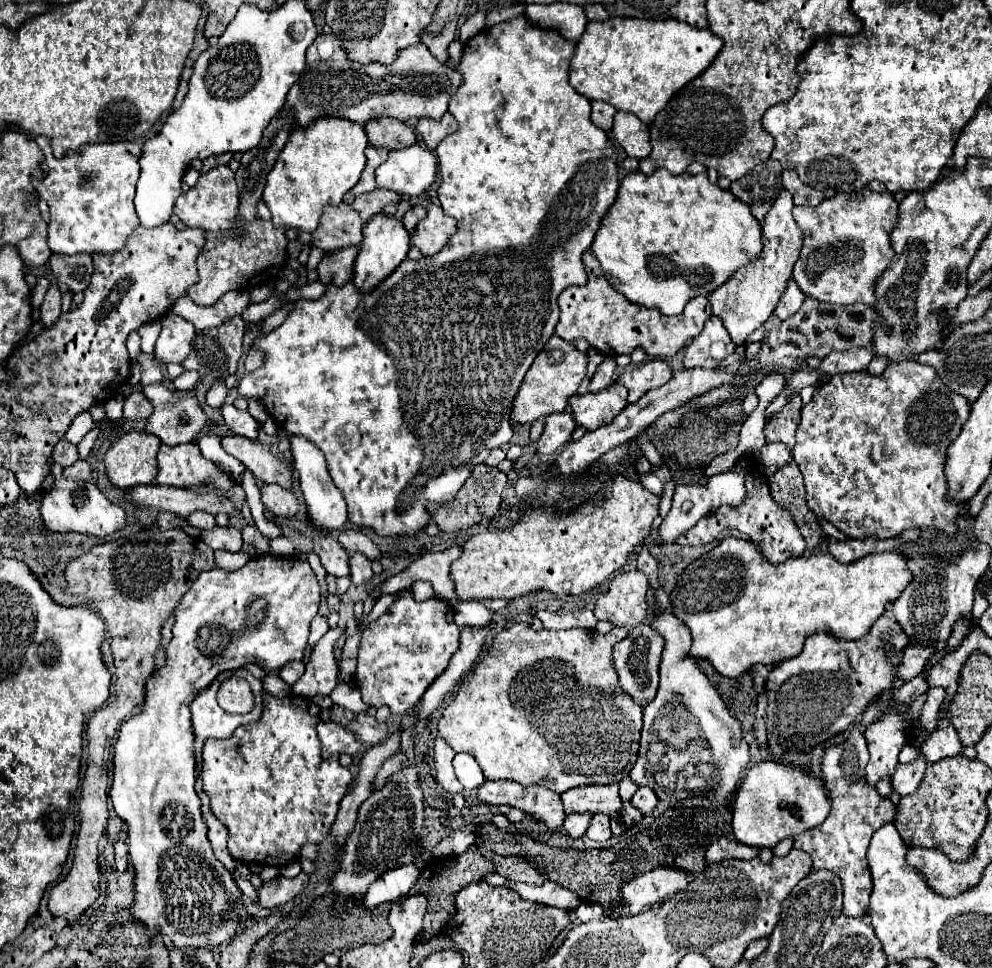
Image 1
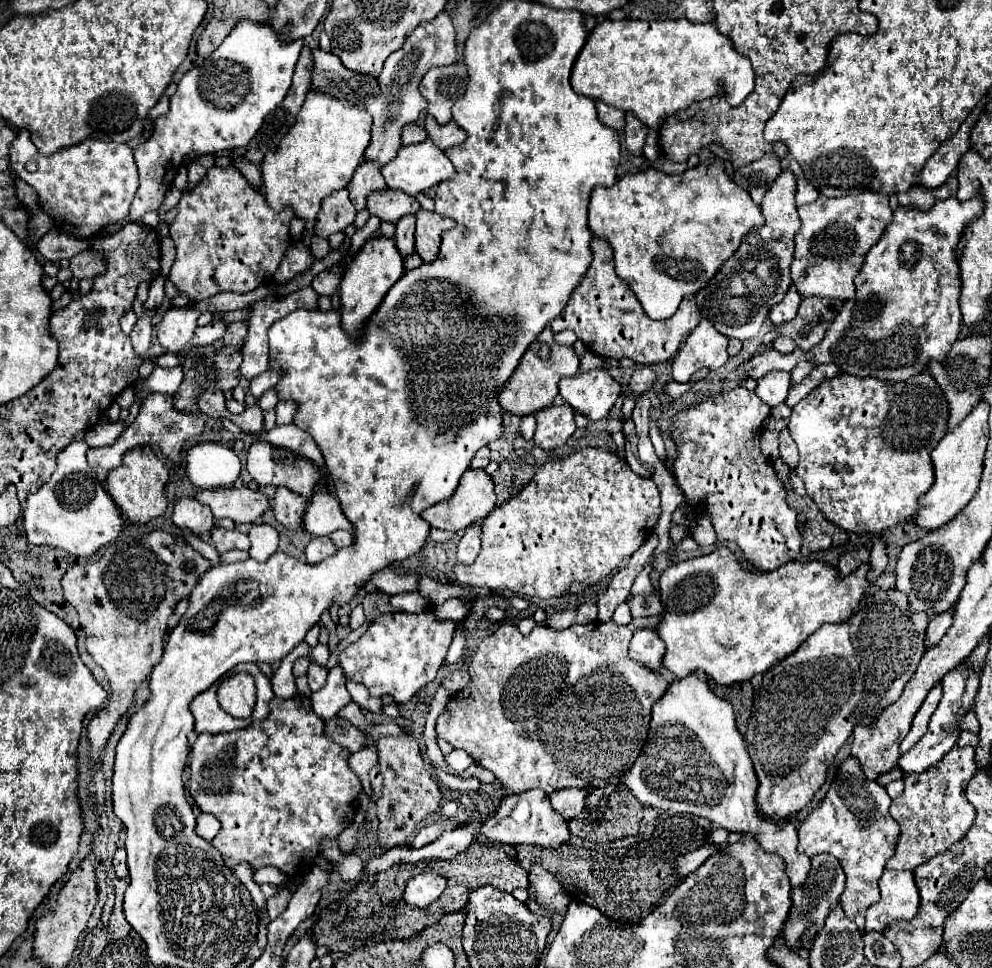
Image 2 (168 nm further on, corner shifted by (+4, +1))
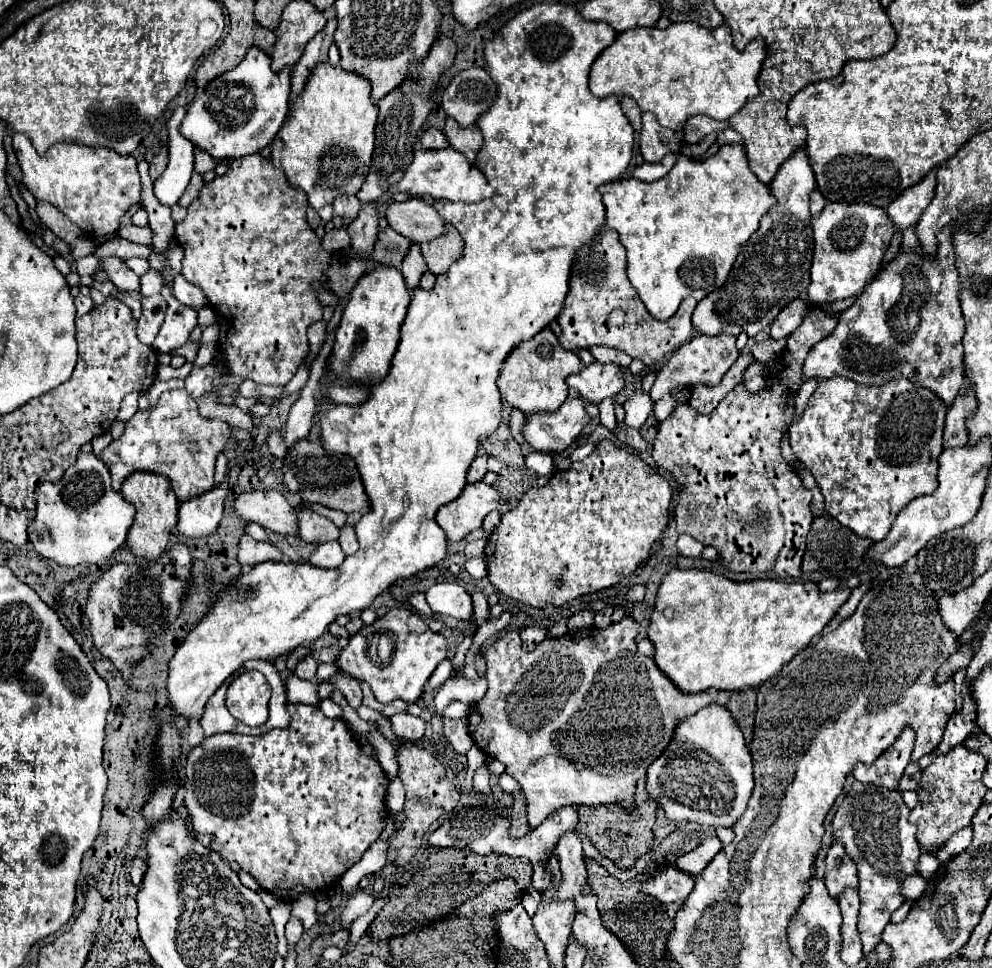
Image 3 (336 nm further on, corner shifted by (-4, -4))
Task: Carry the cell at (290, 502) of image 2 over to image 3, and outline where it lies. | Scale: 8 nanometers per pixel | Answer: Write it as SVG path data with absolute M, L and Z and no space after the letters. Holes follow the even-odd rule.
M298 510L298 526L300 526L300 538L304 542L314 542L314 544L322 544L322 542L330 542L330 540L338 540L340 530L338 526L334 526L332 520L312 512L312 510Z

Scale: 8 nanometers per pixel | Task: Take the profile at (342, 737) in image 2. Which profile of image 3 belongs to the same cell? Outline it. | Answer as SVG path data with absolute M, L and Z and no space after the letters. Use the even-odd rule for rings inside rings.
M368 732L368 734L358 736L358 738L360 738L362 744L370 744L370 746L376 750L376 754L378 754L378 758L380 758L380 765L387 777L390 780L397 777L398 763L392 744L390 744L380 732Z

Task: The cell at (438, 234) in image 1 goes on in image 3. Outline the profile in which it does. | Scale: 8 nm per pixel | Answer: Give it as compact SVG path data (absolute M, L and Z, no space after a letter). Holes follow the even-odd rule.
M448 224L444 236L434 238L430 242L424 242L420 248L422 248L422 256L426 260L428 272L438 276L438 274L446 272L462 256L462 238Z

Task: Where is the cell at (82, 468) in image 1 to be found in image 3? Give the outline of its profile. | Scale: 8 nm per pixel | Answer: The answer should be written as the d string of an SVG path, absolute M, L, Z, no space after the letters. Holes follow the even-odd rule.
M170 390L160 396L156 408L138 410L118 440L100 452L100 460L112 474L112 488L118 492L122 482L134 472L154 472L170 480L178 500L198 496L214 488L216 456L228 448L232 426L220 420L208 420L198 414L198 404L186 390Z

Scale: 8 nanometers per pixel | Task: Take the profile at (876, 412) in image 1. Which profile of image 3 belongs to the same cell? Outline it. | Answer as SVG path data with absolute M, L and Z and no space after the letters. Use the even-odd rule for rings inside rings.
M828 378L818 382L804 412L790 426L790 444L800 462L816 478L826 498L826 512L858 536L878 542L886 538L898 512L910 500L936 490L946 410L946 404L934 392L914 386L906 378L894 378L882 386L864 386L846 378Z

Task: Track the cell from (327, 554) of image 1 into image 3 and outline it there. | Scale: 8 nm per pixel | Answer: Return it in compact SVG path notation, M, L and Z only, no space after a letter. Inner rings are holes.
M324 542L310 556L310 564L318 568L338 568L344 562L346 554L342 552L338 542Z

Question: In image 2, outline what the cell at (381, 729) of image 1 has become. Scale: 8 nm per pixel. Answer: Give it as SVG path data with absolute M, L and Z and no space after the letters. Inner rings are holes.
M410 735L382 737L376 741L376 749L378 749L378 765L384 775L382 793L380 793L380 799L376 801L378 819L380 819L378 845L388 849L388 847L404 843L412 835L416 825L438 809L442 793L430 769L424 767L420 747L414 737Z

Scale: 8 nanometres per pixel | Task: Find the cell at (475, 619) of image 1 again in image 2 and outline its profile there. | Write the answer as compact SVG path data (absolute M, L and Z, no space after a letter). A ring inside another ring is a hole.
M458 623L456 625L456 631L454 631L454 639L452 639L448 655L446 655L446 663L454 663L458 657L462 657L465 651L465 645L466 629L464 629L464 623Z

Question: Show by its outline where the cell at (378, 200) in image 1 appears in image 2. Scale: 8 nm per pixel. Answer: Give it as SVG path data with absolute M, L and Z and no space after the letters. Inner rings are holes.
M382 189L382 191L372 191L368 195L366 209L370 215L380 217L382 221L396 223L400 217L404 217L408 213L418 213L420 205L414 197L410 197L402 191Z

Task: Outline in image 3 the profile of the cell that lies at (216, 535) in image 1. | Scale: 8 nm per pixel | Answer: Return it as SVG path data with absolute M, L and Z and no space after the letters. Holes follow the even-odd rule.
M242 536L240 540L240 552L238 552L238 562L246 568L252 568L260 562L266 562L266 560L272 560L272 562L282 562L282 552L274 546L274 544L268 544L268 542L258 542L250 536Z

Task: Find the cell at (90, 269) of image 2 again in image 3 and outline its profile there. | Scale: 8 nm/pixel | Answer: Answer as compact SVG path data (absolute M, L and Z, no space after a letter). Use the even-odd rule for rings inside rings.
M104 258L102 270L110 276L110 280L126 292L140 292L140 278L124 264L120 258Z

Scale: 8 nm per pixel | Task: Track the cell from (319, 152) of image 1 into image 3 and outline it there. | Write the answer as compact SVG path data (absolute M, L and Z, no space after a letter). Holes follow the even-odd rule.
M316 64L310 74L302 94L292 102L288 120L284 122L278 136L272 140L272 162L282 168L292 186L298 186L306 192L312 208L320 210L326 204L332 204L340 194L356 194L364 182L364 176L370 168L374 152L374 126L378 118L378 106L370 98L370 82L364 76L346 72L340 66Z

